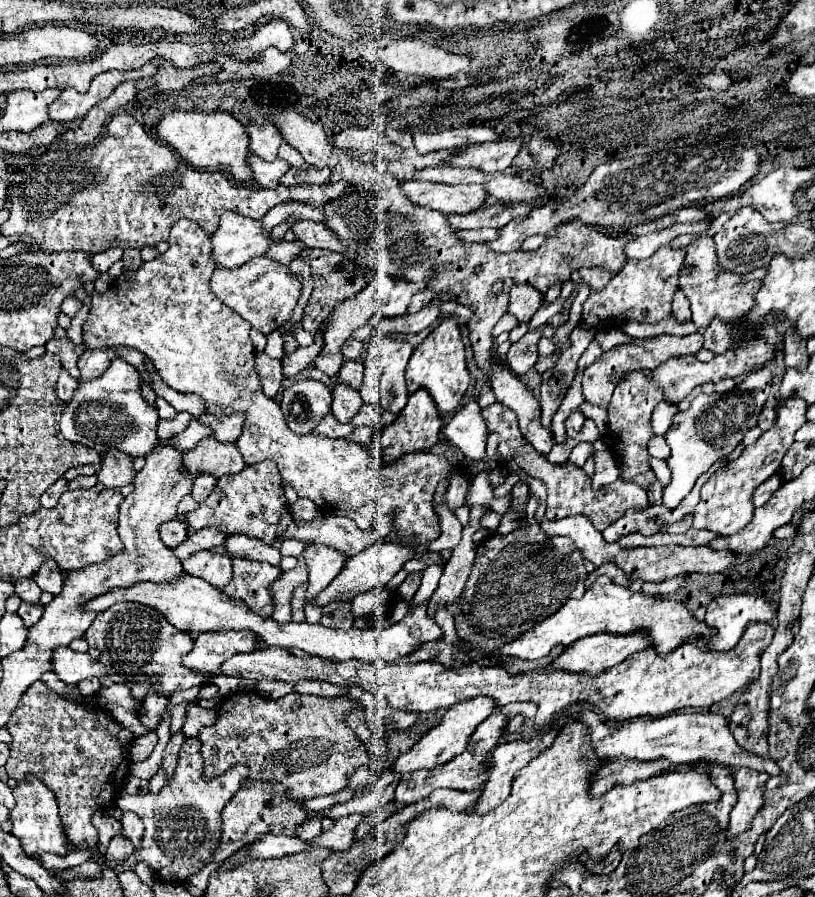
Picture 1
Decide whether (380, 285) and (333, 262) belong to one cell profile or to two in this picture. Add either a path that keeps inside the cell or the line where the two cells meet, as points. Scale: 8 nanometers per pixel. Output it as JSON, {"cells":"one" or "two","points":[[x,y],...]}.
{"cells":"two","points":[[321,331],[324,319],[327,319],[333,308],[341,302],[356,296],[366,284]]}

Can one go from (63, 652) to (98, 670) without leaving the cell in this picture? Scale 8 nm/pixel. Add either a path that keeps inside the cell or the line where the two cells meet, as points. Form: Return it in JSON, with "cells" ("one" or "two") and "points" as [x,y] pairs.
{"cells":"one","points":[[72,665],[96,670]]}

